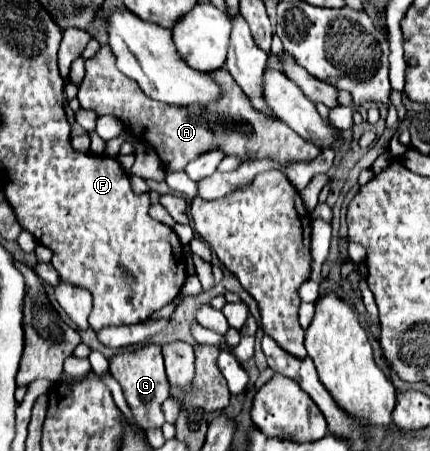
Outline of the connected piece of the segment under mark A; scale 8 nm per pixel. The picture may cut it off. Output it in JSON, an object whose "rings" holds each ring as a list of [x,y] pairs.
{"rings":[[[102,45],[100,51],[86,61],[86,77],[78,89],[78,101],[82,109],[92,109],[96,115],[114,115],[126,129],[136,137],[142,137],[162,159],[168,171],[184,171],[184,167],[214,149],[220,149],[224,155],[234,155],[240,161],[254,159],[272,159],[282,165],[290,163],[308,163],[320,155],[320,147],[302,139],[296,131],[284,125],[278,119],[272,119],[252,107],[250,97],[240,89],[226,67],[206,73],[222,91],[222,95],[206,105],[190,107],[172,107],[148,97],[136,81],[128,79],[116,67],[116,55],[110,45]]]}

